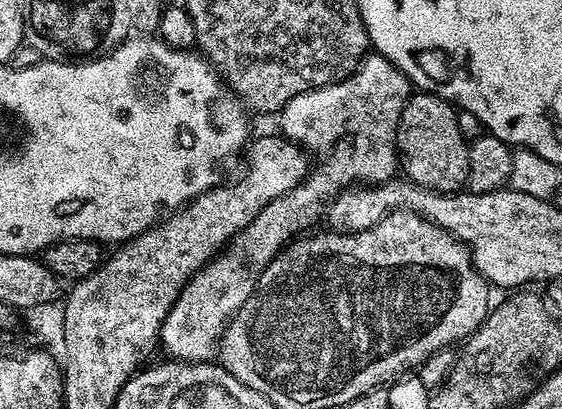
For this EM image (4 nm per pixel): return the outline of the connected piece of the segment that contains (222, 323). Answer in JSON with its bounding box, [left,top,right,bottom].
[159,52,411,362]

